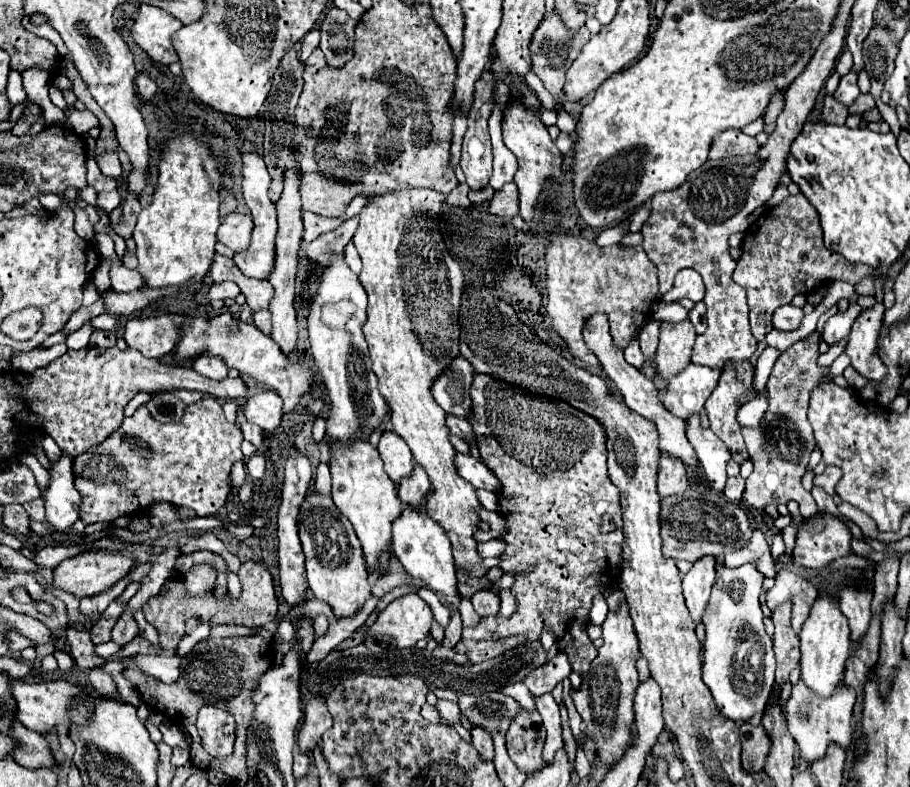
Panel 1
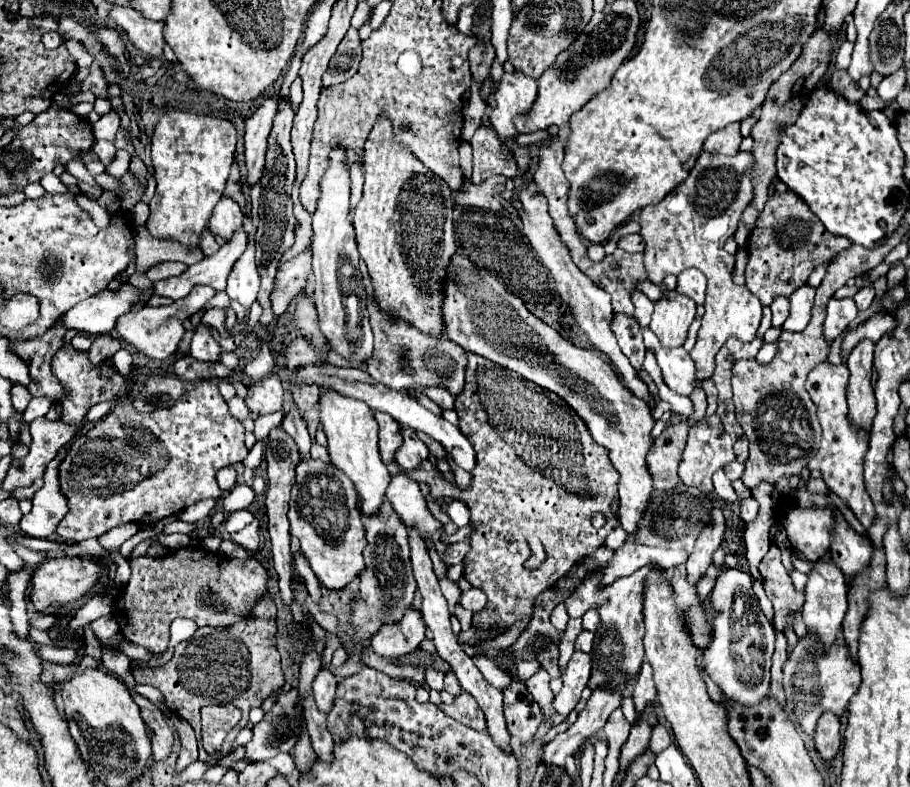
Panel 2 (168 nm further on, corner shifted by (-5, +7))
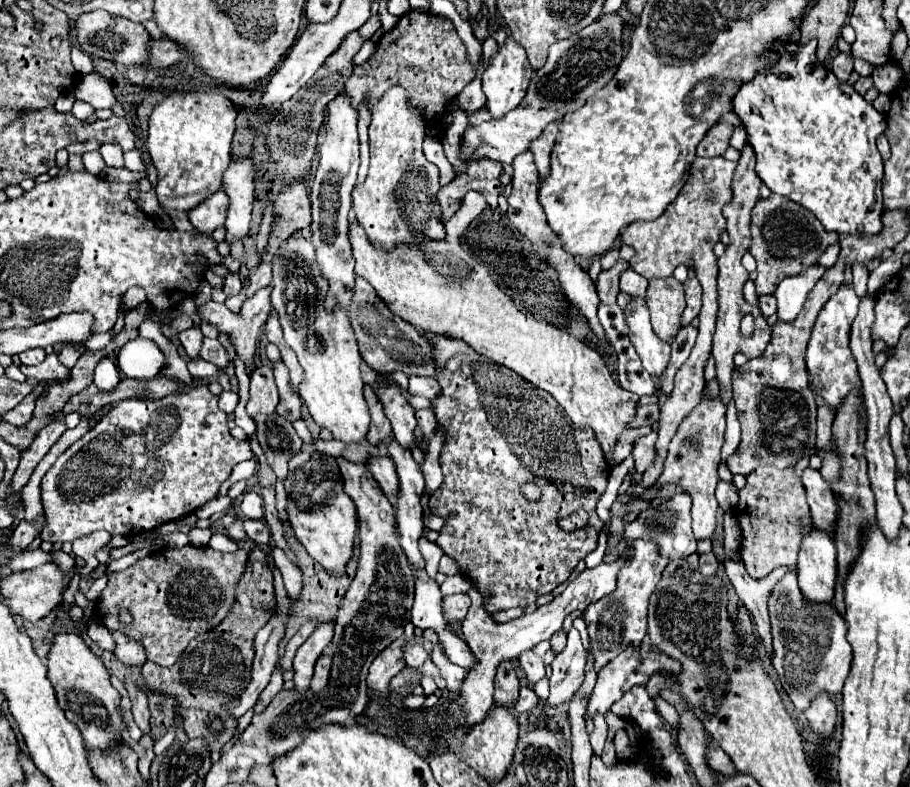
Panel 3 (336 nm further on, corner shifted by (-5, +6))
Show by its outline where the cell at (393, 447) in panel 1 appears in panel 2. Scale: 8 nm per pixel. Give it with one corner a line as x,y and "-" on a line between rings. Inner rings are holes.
374,413
378,427
380,427
380,457
386,465
394,461
394,453
398,445
402,445
402,435
400,435
400,425
388,415
388,413

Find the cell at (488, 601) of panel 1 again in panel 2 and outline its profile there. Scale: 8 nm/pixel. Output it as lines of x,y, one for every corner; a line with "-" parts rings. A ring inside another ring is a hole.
468,589
460,595
458,603
464,607
464,609
470,609
470,611
480,611
484,605
486,605
486,595
480,591
480,589

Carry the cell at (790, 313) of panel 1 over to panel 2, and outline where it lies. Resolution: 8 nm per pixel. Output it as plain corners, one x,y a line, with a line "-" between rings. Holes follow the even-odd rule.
776,297
770,305
772,309
772,325
780,327
784,323
784,319
788,317
788,299
786,297

